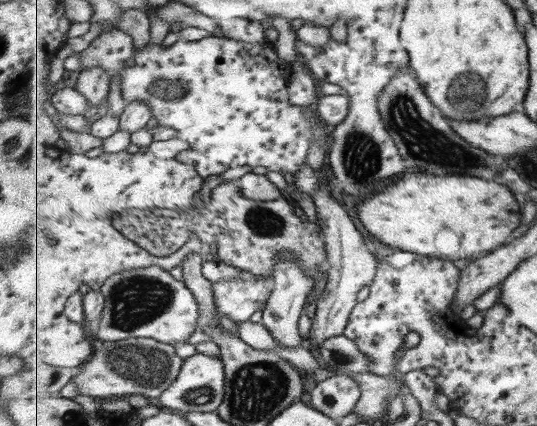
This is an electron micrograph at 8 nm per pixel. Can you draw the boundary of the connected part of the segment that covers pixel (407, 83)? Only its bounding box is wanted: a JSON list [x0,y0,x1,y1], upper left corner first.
[378,66,507,179]

